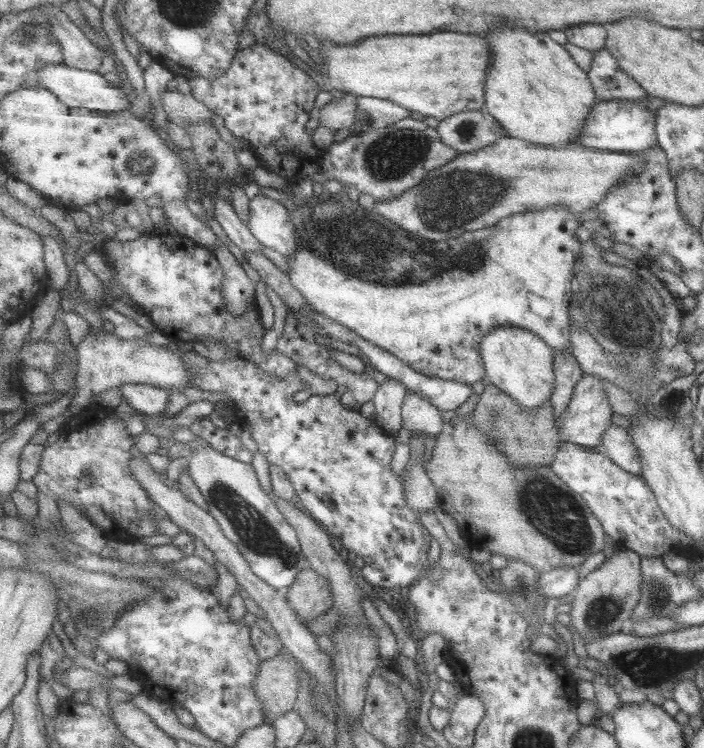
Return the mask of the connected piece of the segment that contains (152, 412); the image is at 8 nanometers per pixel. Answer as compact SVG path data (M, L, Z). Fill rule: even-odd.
M128 384L120 387L122 399L148 417L158 417L168 410L171 391L150 384Z

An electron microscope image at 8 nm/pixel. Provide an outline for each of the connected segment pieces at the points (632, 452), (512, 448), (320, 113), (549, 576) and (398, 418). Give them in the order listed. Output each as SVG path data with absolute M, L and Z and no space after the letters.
M609 425L609 428L605 429L604 436L601 437L599 449L621 470L632 475L640 474L639 454L631 442L630 434L625 429Z
M493 383L485 386L480 401L473 412L473 420L479 430L487 432L495 445L509 457L509 463L517 467L541 467L551 465L559 452L561 436L556 428L555 415L550 400L539 410L525 410L515 398Z
M347 93L342 98L331 100L315 112L315 122L333 130L341 130L341 128L354 130L358 112L359 96Z
M561 567L545 571L537 578L537 590L545 598L566 600L566 595L572 594L580 578L577 577L578 567Z
M388 378L380 384L373 400L375 421L381 425L390 436L397 438L397 432L403 428L402 409L406 402L408 387L397 379Z

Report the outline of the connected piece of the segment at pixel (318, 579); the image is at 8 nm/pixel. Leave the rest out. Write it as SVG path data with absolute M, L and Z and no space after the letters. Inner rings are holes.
M311 567L302 570L285 593L288 602L305 622L311 622L317 616L325 614L335 602L329 578Z

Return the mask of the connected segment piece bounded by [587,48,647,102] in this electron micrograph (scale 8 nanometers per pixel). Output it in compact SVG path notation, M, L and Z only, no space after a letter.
M604 48L593 52L587 75L598 100L641 102L647 97L641 86L619 69L611 54Z

